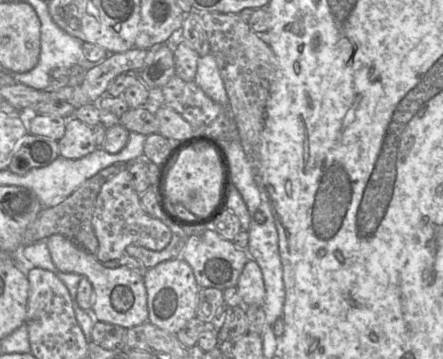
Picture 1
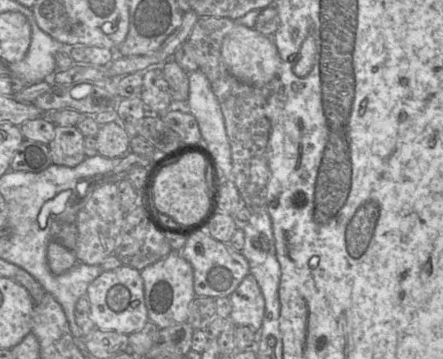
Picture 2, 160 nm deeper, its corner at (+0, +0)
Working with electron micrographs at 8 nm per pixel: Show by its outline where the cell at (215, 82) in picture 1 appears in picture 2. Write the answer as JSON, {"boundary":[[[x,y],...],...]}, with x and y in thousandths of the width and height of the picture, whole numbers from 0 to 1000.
{"boundary":[[[449,192],[427,206],[427,262],[413,295],[447,340],[454,404],[508,493],[524,501],[521,409],[497,290],[465,209]]]}

